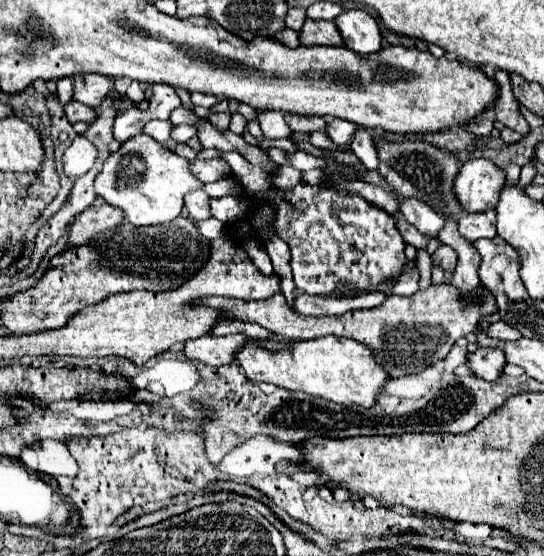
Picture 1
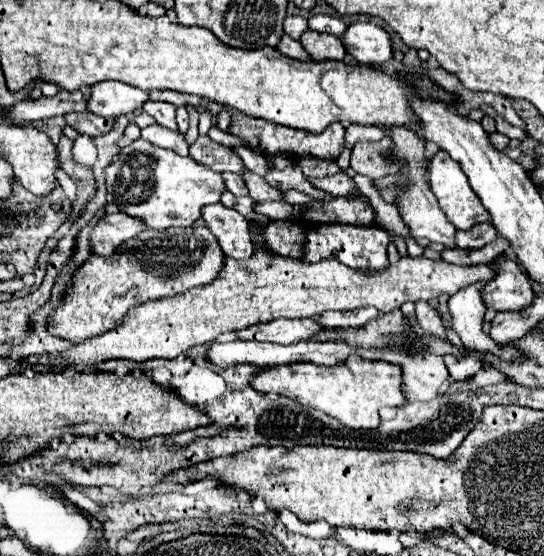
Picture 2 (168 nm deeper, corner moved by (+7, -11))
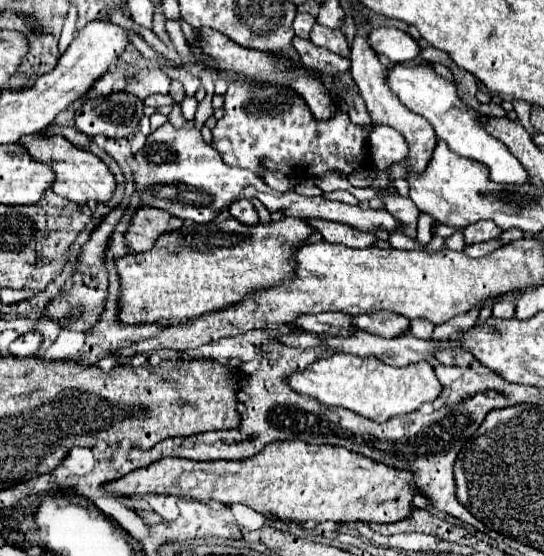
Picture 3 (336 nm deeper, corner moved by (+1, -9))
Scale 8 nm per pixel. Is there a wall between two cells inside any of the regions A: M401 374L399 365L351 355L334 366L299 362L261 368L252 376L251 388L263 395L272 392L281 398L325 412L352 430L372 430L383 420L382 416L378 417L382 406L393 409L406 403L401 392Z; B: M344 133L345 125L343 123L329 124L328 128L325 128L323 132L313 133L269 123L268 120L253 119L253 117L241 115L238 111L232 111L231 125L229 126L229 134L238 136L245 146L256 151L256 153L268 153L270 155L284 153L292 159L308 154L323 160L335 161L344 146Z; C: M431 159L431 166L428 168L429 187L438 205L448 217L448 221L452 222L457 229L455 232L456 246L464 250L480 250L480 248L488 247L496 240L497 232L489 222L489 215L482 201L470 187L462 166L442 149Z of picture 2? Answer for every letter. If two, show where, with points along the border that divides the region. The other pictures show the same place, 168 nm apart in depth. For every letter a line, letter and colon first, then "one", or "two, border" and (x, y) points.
A: one
B: one
C: two, border (488, 221), (484, 220), (467, 229), (457, 230)

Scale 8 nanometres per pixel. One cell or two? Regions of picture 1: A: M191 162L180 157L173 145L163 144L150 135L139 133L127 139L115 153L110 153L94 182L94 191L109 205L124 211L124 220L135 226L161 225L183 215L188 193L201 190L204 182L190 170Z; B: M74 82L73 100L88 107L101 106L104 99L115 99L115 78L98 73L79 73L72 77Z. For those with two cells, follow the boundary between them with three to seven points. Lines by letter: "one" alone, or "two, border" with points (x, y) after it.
A: one
B: one

